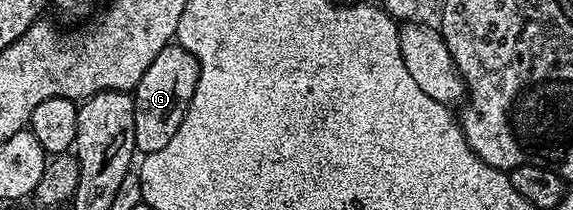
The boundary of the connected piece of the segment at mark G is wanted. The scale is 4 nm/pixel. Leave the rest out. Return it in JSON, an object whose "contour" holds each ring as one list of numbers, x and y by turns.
{"contour":[[177,42,167,44,156,58,152,58,152,66,144,70,144,78,133,90,134,99,134,132,135,145,150,144,151,149,161,148,176,134,188,106,192,102,192,94,198,81,198,60,186,48]]}

